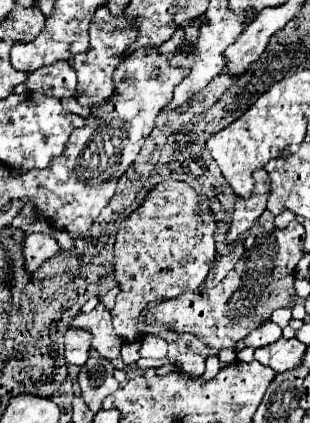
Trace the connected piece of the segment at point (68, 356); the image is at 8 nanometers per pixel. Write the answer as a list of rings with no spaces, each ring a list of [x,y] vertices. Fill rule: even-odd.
[[[69,328],[65,332],[65,360],[69,364],[83,366],[89,358],[91,332],[85,328]]]

